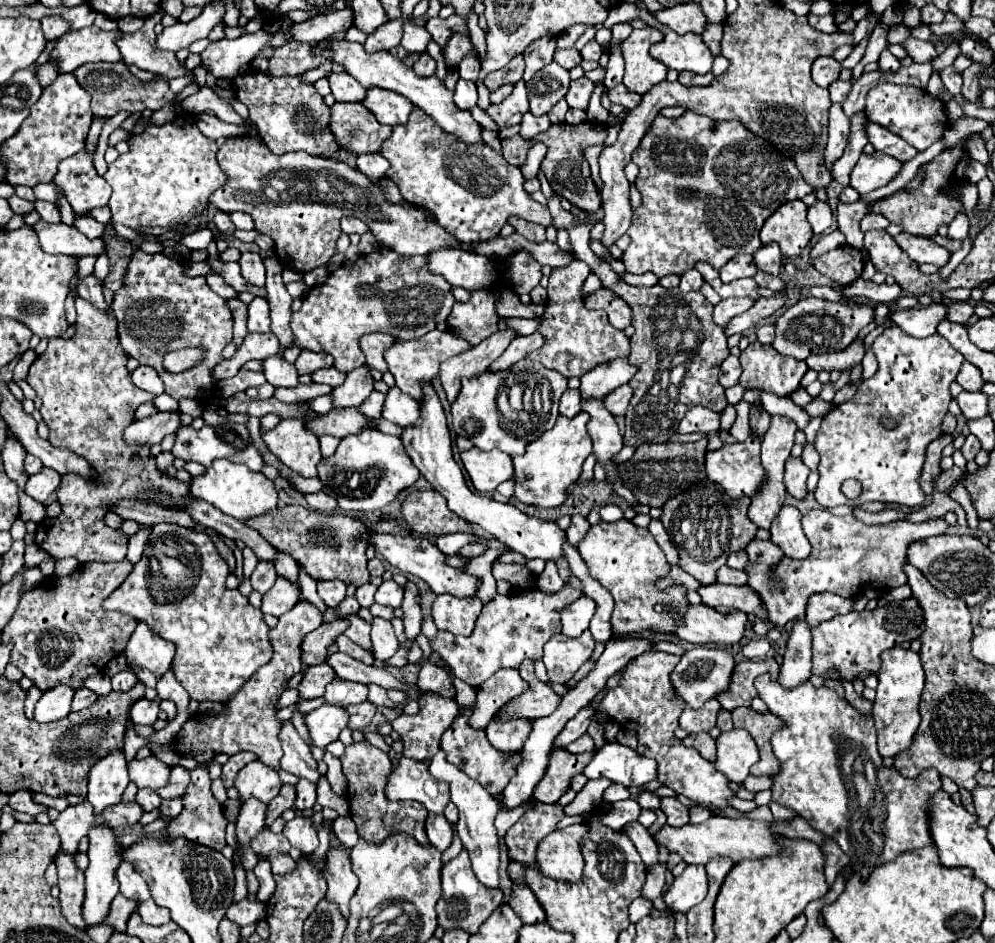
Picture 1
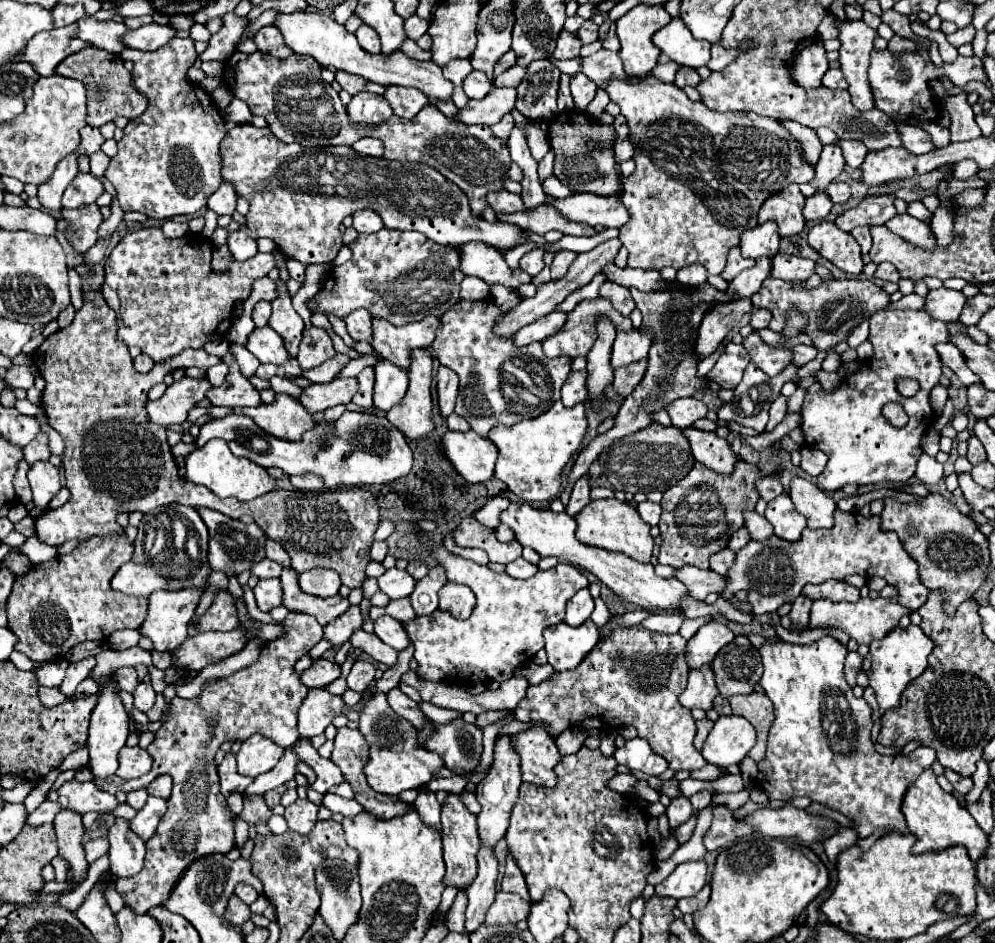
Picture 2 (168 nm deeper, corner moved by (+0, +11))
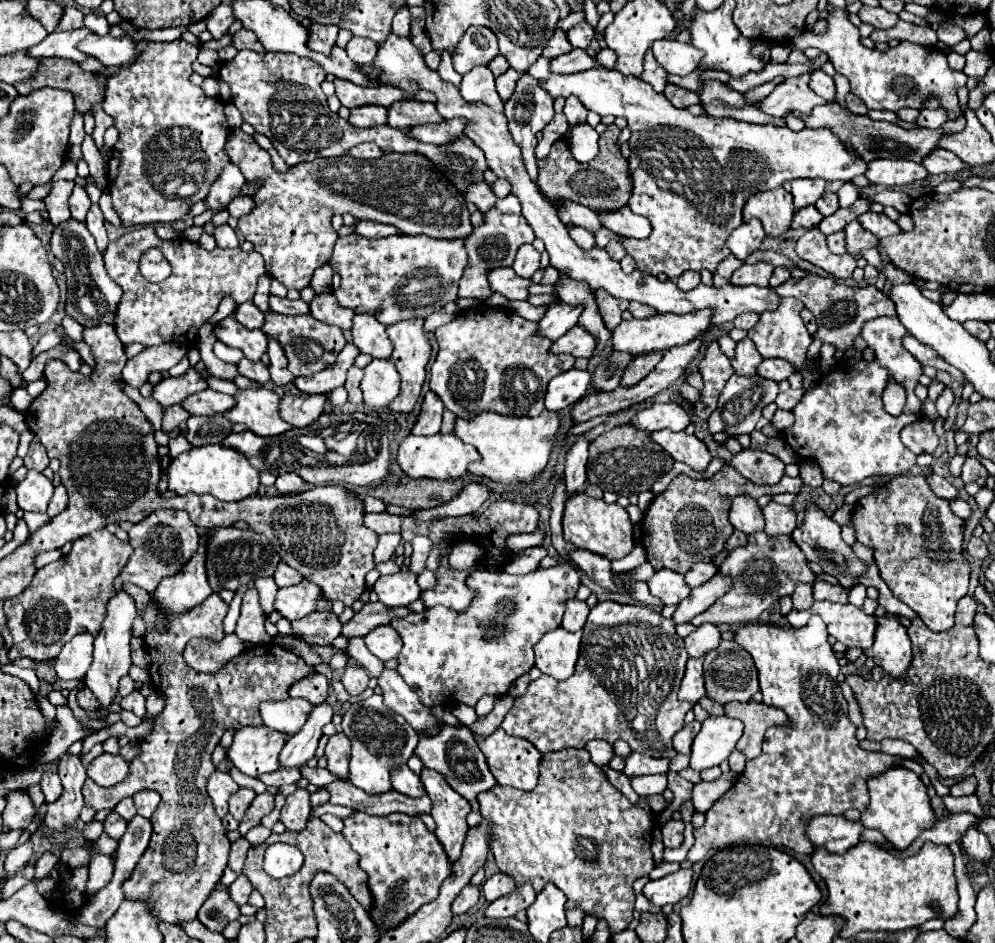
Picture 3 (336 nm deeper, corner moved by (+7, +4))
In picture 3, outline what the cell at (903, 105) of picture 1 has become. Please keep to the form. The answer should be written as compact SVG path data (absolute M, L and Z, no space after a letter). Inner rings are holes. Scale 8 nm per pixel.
M828 4L826 10L828 10L826 32L822 34L804 32L792 38L790 46L796 50L806 50L812 46L826 52L836 72L848 78L850 92L856 94L866 104L868 110L898 112L900 108L906 108L906 106L922 110L928 96L936 96L940 100L940 106L948 112L948 120L956 120L962 116L956 92L962 84L966 84L966 76L964 72L954 72L948 68L944 52L936 52L938 48L934 46L928 48L912 42L900 42L898 46L888 48L886 52L864 48L860 44L858 28L848 20L848 12L832 4Z

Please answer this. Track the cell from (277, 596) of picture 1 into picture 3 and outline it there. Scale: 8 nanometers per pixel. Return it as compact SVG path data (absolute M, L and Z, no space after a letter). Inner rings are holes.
M248 588L248 592L242 598L236 636L248 644L268 644L272 638L266 634L264 622L266 622L266 616L258 604L258 594L254 588Z

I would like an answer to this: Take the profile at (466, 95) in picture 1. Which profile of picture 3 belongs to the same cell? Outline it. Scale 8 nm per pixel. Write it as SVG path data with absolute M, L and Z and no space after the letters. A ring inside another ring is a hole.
M476 66L468 74L464 74L460 94L466 102L484 102L492 110L504 110L504 102L494 88L494 74L488 66Z

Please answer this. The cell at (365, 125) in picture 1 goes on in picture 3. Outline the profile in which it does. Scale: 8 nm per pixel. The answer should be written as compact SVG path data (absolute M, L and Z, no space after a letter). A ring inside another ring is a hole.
M360 106L354 108L348 122L356 128L372 128L382 126L388 120L388 110L384 106Z

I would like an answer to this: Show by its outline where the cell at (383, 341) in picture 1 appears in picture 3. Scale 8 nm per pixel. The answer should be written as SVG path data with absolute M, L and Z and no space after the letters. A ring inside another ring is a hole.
M324 292L324 294L314 296L314 300L310 302L310 314L324 324L336 324L348 330L352 326L354 312L350 308L340 306L332 292Z

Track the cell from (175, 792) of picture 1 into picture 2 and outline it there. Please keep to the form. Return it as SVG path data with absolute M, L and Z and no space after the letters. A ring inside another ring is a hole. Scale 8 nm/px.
M159 775L157 779L153 779L153 781L147 785L147 791L149 791L149 795L169 799L169 797L171 797L171 787L173 787L171 775Z

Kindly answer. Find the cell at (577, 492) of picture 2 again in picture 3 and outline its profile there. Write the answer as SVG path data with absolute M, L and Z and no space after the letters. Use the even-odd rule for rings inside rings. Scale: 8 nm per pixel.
M580 434L578 440L574 442L574 446L568 450L566 454L566 490L568 490L568 496L576 494L584 482L586 482L586 460L588 460L588 446L590 446L590 440Z

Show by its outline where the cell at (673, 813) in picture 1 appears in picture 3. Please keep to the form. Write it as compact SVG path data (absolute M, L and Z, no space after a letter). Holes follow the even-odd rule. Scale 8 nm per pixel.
M670 820L662 828L662 842L666 848L678 848L684 842L684 822L682 820Z

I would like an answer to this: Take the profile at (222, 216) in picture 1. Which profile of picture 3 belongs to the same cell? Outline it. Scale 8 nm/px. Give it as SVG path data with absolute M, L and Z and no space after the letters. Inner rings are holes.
M228 162L228 166L222 170L220 178L210 188L210 194L206 198L208 208L226 208L238 196L244 182L246 182L246 178L244 178L244 174L240 174L240 168L232 162Z

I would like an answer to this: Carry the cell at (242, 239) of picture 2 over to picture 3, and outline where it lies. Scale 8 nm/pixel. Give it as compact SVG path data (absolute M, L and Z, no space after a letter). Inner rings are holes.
M228 224L218 226L216 232L214 232L214 238L216 238L216 244L218 244L220 248L236 248L236 246L240 246L236 232L234 232Z

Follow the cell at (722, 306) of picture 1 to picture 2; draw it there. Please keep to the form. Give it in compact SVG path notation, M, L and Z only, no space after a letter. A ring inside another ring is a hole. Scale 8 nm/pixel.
M761 257L757 259L755 267L739 273L727 289L727 295L731 295L731 299L739 299L739 297L751 297L759 291L761 283L769 277L771 271L771 259L769 257Z

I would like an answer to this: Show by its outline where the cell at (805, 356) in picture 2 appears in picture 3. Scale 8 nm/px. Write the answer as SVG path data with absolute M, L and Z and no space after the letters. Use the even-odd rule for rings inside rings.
M776 358L776 360L762 360L760 366L756 368L756 374L762 376L762 378L780 382L780 380L786 380L790 374L794 374L794 368L792 368L790 362L782 360L782 358Z

